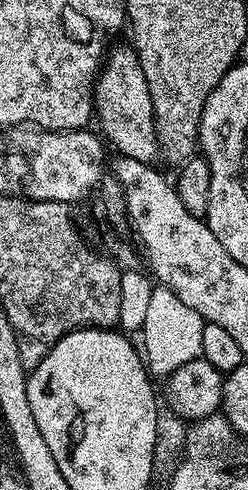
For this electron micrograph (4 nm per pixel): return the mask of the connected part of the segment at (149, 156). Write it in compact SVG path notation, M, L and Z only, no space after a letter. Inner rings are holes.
M124 42L114 48L115 45L106 53L103 67L95 79L93 116L97 124L99 120L98 131L110 147L112 144L116 148L114 151L118 155L137 158L137 162L155 164L161 153L159 138L155 135L153 98L149 94L149 82L145 82L145 70L141 70L141 62L130 43Z

